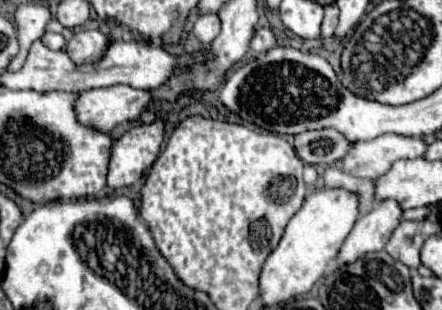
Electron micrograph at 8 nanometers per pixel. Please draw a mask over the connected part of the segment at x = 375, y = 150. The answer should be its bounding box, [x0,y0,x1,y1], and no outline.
[342,134,426,178]

